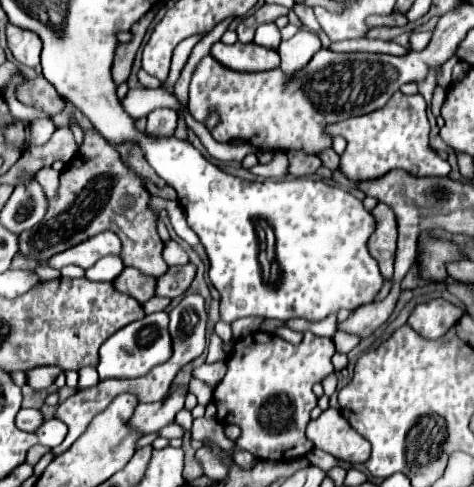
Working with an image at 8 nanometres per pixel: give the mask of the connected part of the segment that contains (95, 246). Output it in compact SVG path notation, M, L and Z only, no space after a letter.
M104 231L104 233L90 237L88 241L80 243L80 245L76 245L76 247L70 247L62 253L56 253L54 257L48 259L48 265L52 269L62 269L66 265L78 265L82 269L88 269L98 259L102 259L104 255L110 255L110 253L116 253L116 255L120 253L120 239L112 231Z

